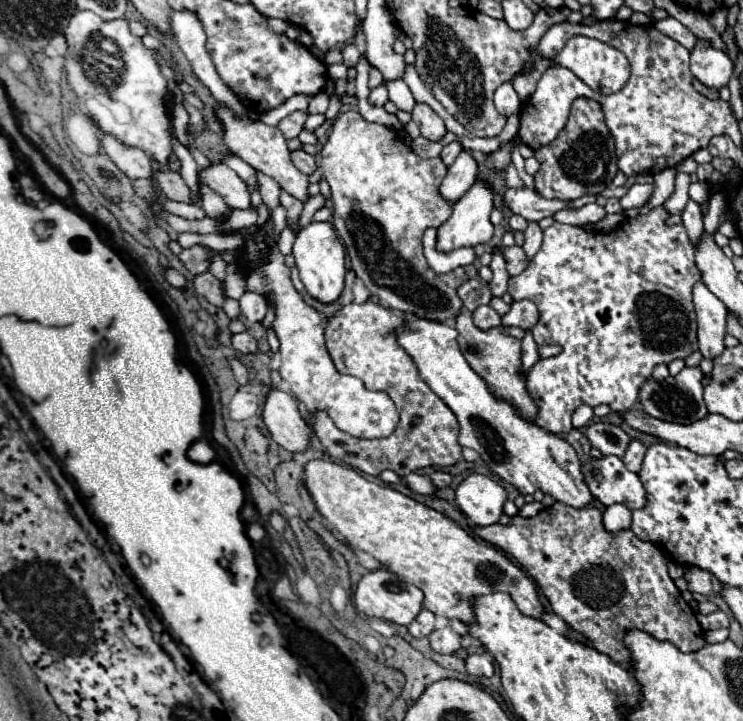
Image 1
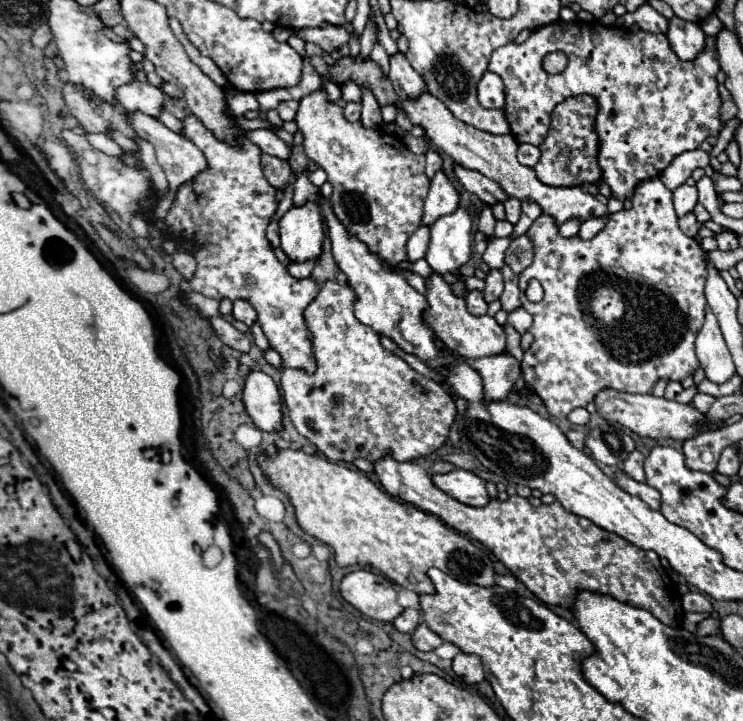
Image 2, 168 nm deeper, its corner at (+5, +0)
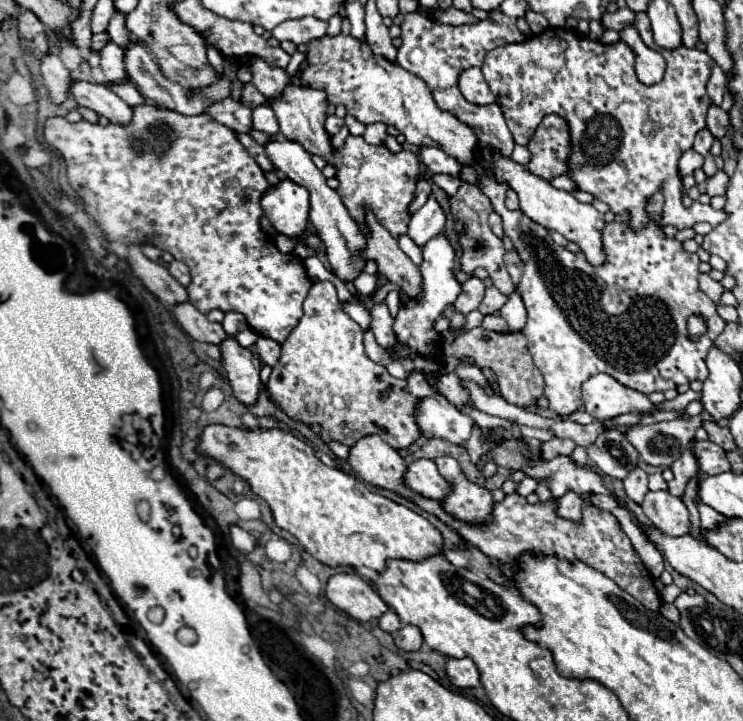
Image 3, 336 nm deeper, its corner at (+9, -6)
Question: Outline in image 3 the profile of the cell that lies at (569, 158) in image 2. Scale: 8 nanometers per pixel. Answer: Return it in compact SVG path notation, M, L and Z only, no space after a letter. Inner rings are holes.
M558 114L546 116L536 128L528 150L532 160L528 170L544 180L568 174L568 160L572 152L568 122Z

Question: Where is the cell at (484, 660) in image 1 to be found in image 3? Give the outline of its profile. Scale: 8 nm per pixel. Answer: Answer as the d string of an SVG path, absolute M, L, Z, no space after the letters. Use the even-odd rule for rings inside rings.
M450 658L446 664L446 674L456 688L476 688L480 684L480 674L470 658Z

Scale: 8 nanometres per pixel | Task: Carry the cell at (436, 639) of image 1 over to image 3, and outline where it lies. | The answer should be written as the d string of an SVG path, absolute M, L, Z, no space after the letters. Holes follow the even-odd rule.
M402 626L402 630L396 632L394 642L396 642L396 646L398 646L400 650L414 652L414 650L420 650L420 648L422 648L424 638L422 638L420 630L416 630L416 626Z

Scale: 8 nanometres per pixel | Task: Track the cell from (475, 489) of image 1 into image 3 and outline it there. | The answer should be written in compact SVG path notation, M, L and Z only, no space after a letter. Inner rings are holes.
M426 458L408 464L406 484L414 492L426 498L434 498L434 500L440 500L444 498L444 494L448 494L448 482L440 478L440 472L436 470L434 460L426 460Z

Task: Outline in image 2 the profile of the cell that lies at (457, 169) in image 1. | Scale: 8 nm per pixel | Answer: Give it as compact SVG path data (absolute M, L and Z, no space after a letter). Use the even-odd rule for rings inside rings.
M440 170L432 178L428 198L424 202L424 214L422 224L432 226L440 216L452 214L458 208L458 192L452 186L452 182L446 178L446 174Z

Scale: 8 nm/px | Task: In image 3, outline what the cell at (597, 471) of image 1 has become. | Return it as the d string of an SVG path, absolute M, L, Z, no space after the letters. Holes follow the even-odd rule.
M648 492L640 506L658 530L670 536L684 536L690 532L690 516L682 498L668 492Z

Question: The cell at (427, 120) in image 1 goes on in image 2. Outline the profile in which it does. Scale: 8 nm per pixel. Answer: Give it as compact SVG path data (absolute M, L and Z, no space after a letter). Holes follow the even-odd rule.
M402 52L390 56L388 76L392 76L392 80L396 80L396 84L400 84L400 88L404 88L404 92L416 92L416 88L424 88L424 80L410 66L410 62L406 60L406 56Z

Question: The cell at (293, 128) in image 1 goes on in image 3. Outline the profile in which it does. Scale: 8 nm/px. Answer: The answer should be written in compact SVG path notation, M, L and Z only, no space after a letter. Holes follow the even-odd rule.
M252 60L250 62L252 72L252 84L260 90L260 94L272 102L272 98L280 98L284 94L284 86L288 84L288 76L284 70L268 66L264 60Z

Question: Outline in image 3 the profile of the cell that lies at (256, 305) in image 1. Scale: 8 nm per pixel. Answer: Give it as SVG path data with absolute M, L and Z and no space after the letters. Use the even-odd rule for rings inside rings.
M226 312L222 326L224 326L224 330L226 330L230 336L234 336L234 334L238 334L240 330L244 330L248 324L246 324L244 314L240 314L240 312Z

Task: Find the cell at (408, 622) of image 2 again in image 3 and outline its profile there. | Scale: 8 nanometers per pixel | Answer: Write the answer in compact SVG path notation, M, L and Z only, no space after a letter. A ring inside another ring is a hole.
M388 610L386 614L382 614L382 618L378 620L378 624L380 624L380 628L382 630L386 630L386 632L398 632L400 630L400 626L402 626L402 622L400 622L400 618L398 618L398 614L394 612L394 610Z

